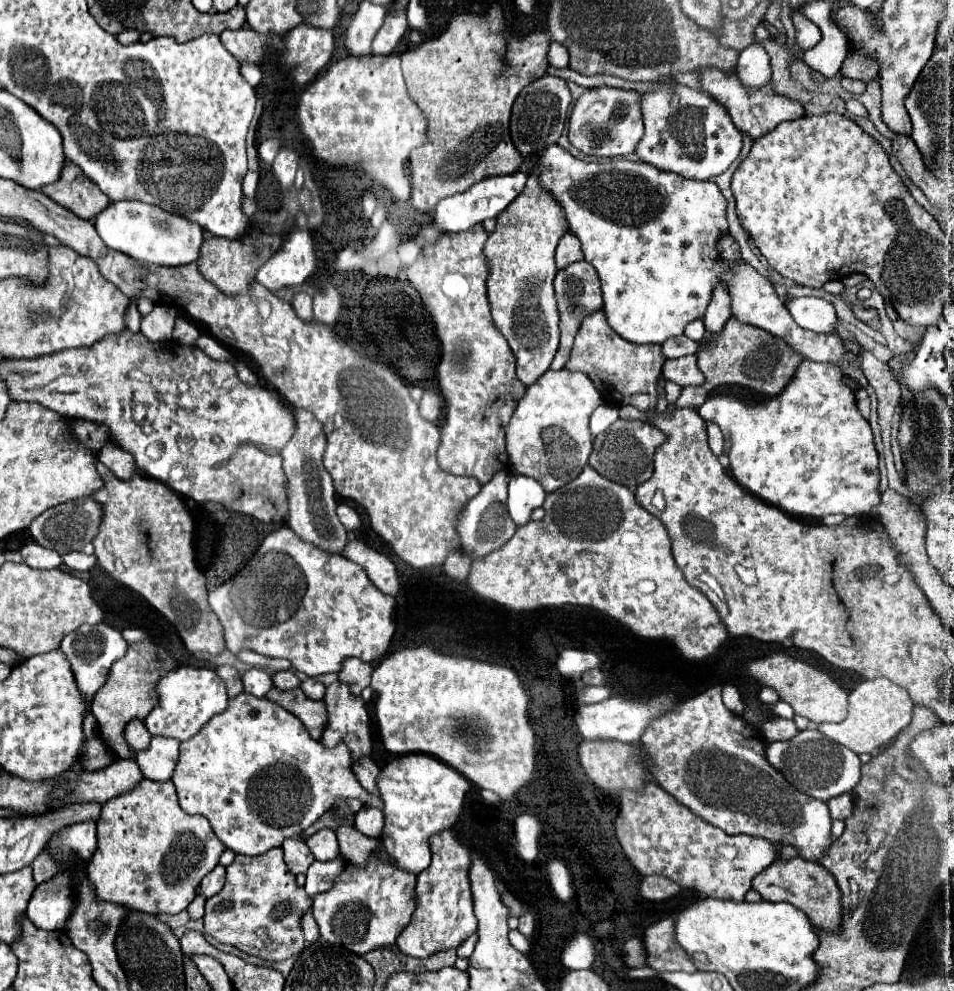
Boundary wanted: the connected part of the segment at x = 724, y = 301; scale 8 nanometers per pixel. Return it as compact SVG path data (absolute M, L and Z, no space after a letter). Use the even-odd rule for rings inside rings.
M717 287L713 299L707 307L707 313L703 317L705 331L711 335L719 335L729 319L731 319L731 299L729 299L725 287Z

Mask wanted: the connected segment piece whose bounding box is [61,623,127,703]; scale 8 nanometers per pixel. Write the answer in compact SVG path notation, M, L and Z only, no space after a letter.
M97 623L97 625L83 625L83 627L75 629L73 633L65 635L63 641L61 641L61 651L67 655L67 661L71 663L71 669L73 669L75 683L77 683L79 691L91 703L95 693L107 681L107 675L109 675L109 669L111 669L113 661L119 659L121 655L125 655L127 643L123 641L121 633L115 627L105 625L105 623Z

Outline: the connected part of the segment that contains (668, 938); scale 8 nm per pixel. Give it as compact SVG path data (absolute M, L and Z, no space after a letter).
M671 917L653 923L645 931L645 949L649 967L655 971L695 971L695 965L685 955L675 939L675 923Z

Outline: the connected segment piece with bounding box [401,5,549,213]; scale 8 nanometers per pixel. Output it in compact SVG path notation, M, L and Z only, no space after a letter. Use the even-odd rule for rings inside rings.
M493 5L484 14L454 15L443 35L431 39L431 43L425 41L417 49L409 49L401 55L407 91L429 121L429 143L411 153L411 205L415 209L431 213L439 199L463 193L487 177L509 175L519 169L523 157L511 143L509 115L521 89L547 73L547 47L549 37L539 31L525 37L513 37L507 31L503 9ZM425 49L433 51L431 59L421 57Z

